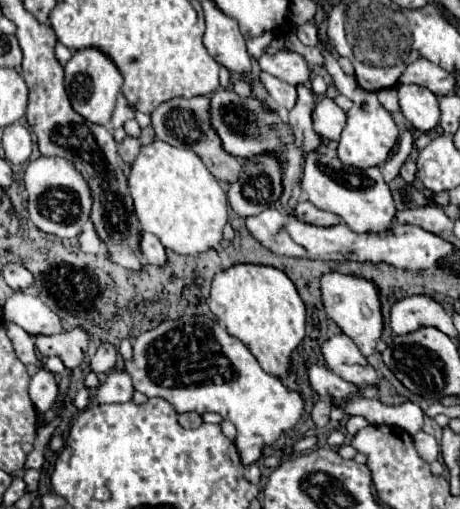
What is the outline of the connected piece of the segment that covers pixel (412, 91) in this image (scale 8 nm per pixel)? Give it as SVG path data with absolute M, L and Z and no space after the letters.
M401 85L399 107L413 129L429 133L439 123L439 99L421 85Z

